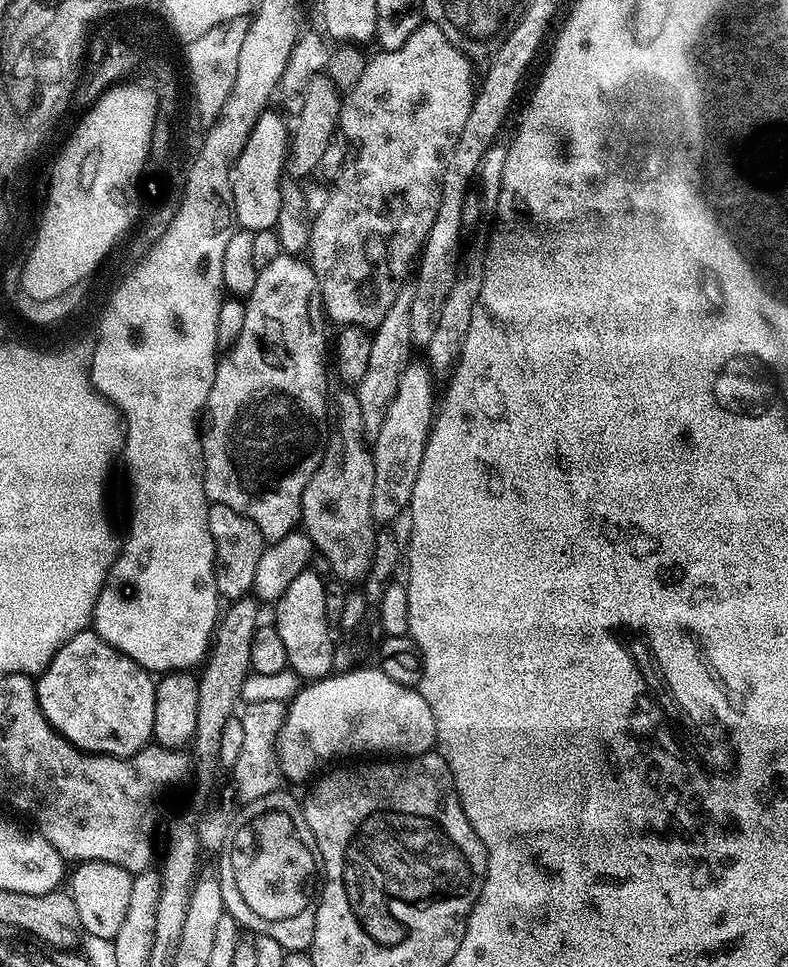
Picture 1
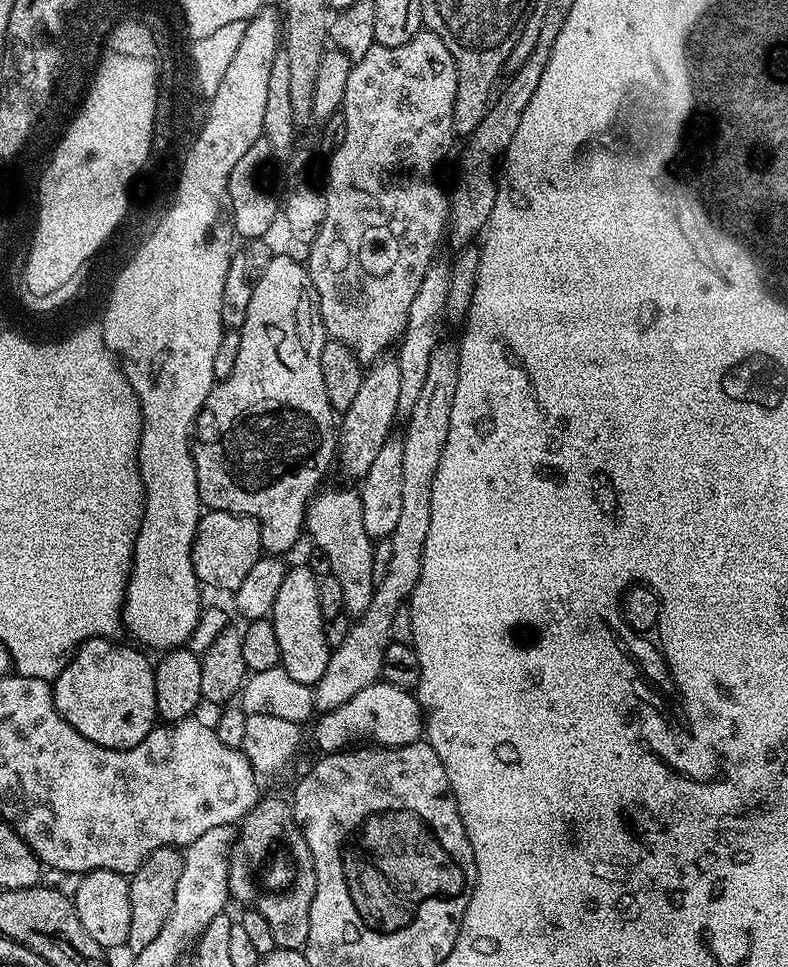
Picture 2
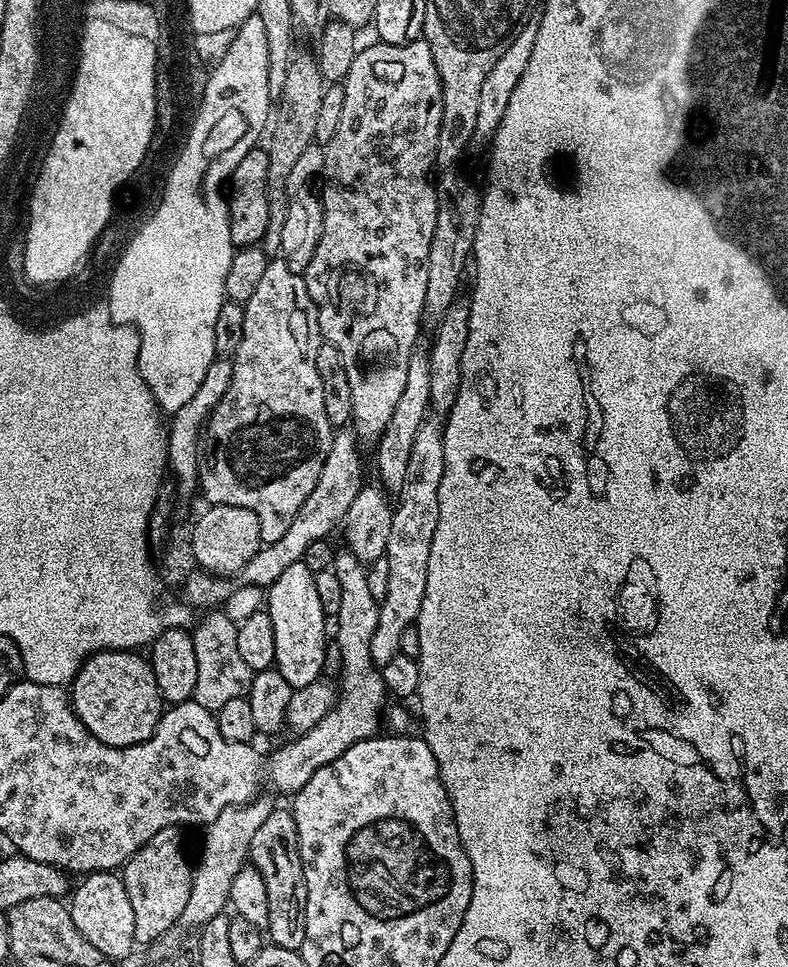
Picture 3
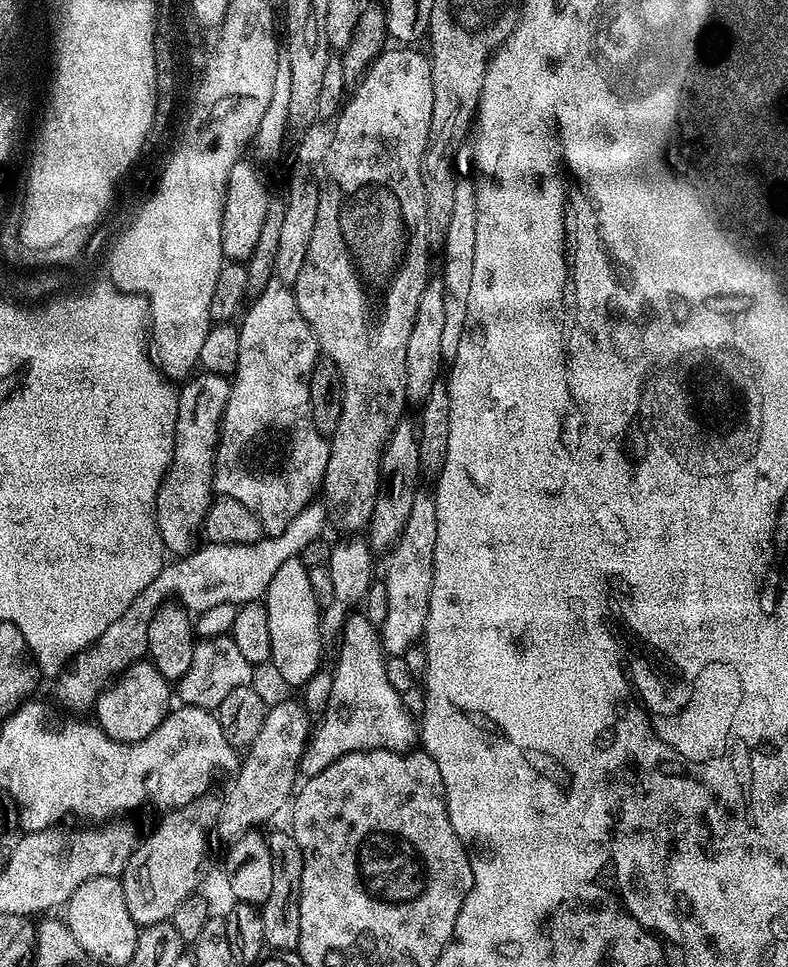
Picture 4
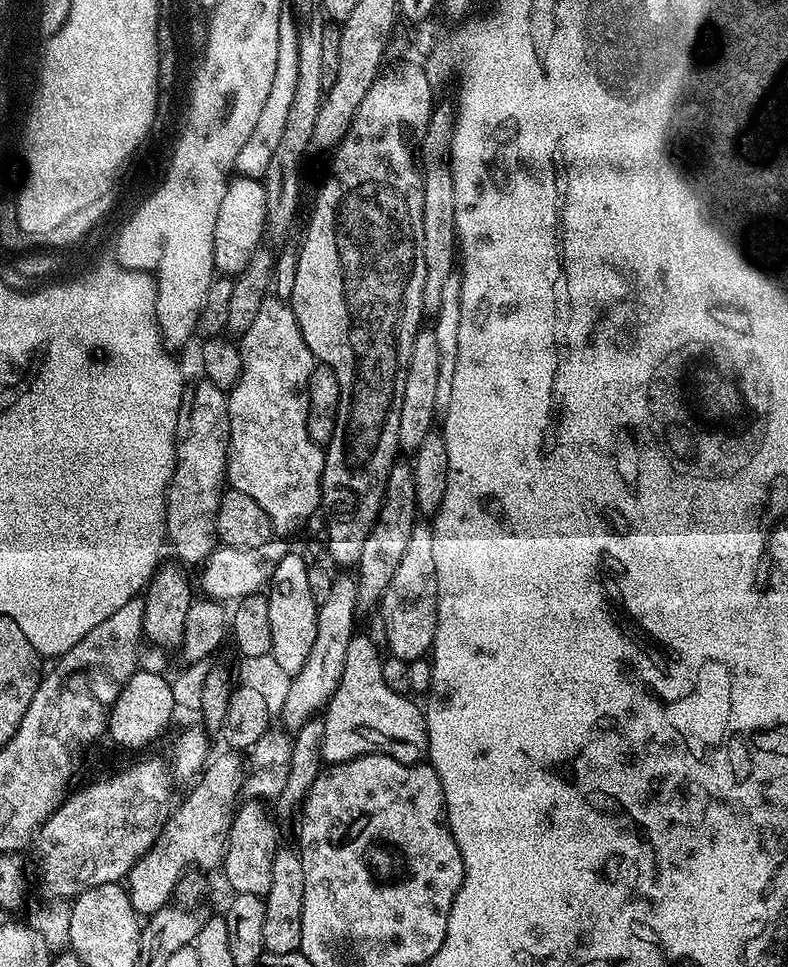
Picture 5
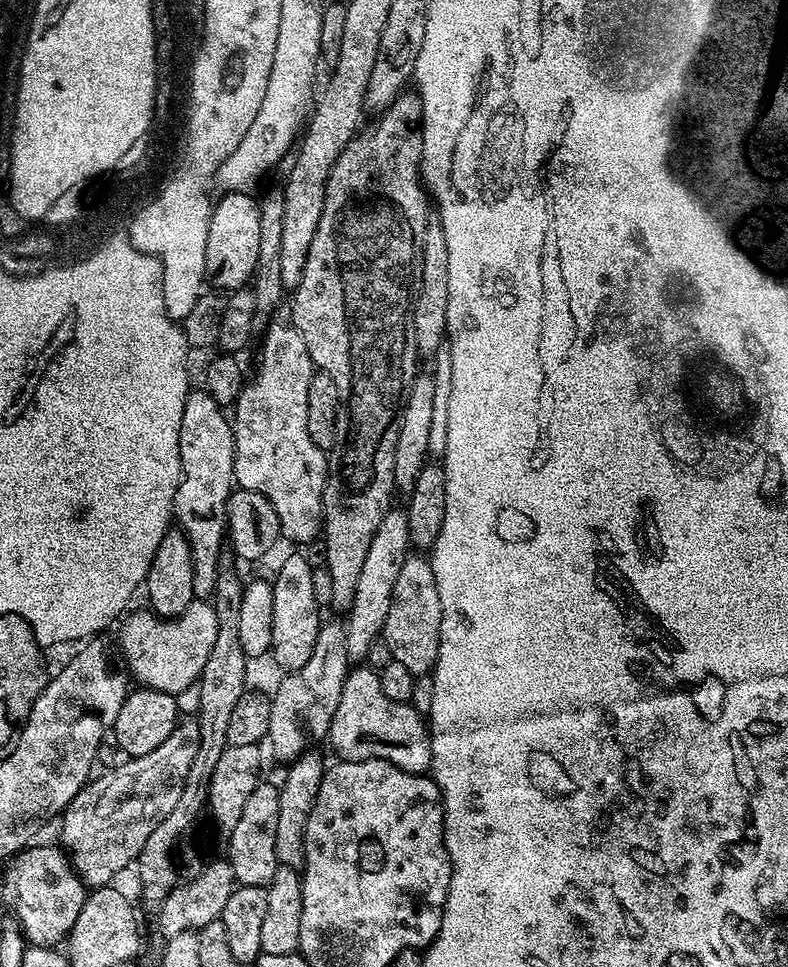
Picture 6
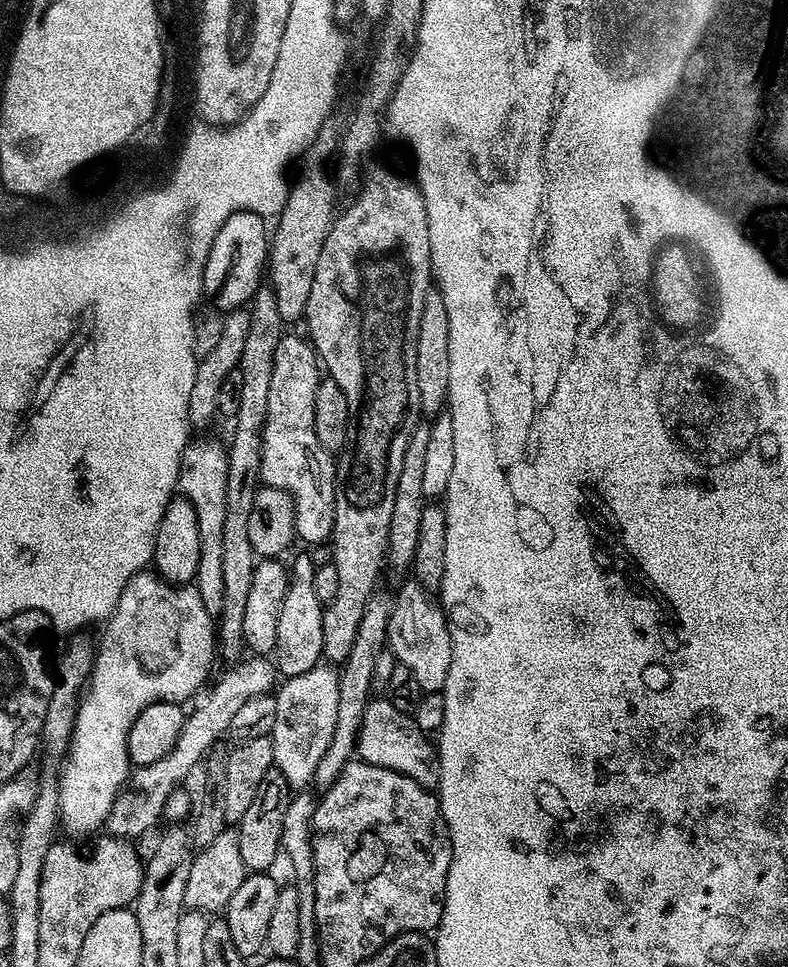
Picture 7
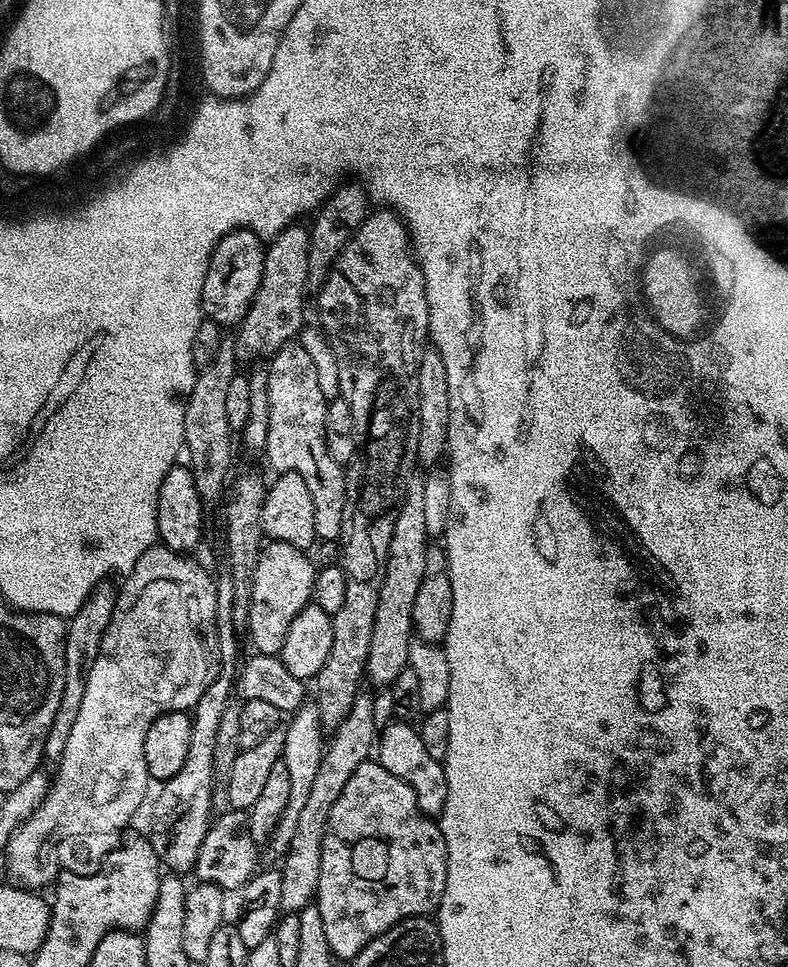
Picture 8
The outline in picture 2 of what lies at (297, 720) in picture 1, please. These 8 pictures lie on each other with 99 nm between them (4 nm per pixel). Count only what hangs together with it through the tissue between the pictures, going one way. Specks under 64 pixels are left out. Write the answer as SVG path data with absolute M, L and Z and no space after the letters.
M383 682L366 686L366 690L358 690L350 702L332 712L323 713L319 719L316 724L316 744L324 754L339 752L360 741L386 748L401 748L417 743L426 732L426 717L415 695L407 688Z

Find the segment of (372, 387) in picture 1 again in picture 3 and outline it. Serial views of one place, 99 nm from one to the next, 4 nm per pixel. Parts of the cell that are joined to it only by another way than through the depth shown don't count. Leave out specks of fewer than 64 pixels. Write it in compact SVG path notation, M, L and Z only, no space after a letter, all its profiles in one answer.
M340 430L333 435L330 454L326 454L326 462L322 462L322 474L318 474L318 482L314 490L310 490L310 498L302 502L298 514L294 514L294 522L290 522L290 530L278 538L278 542L267 546L261 546L258 554L246 562L242 573L243 583L257 584L260 588L267 589L282 573L294 562L304 560L307 552L315 546L319 540L324 540L332 531L341 527L346 510L350 510L350 502L360 492L362 487L362 470L364 460L360 457L361 445L355 431Z

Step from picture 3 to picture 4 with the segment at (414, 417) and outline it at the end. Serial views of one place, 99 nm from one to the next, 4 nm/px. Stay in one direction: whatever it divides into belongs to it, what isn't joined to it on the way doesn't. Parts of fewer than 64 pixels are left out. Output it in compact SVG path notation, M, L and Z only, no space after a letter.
M401 418L394 426L390 438L384 447L384 453L380 459L380 489L374 502L372 518L367 523L367 539L373 549L391 549L400 536L402 526L406 526L406 518L410 518L410 509L414 506L416 493L421 491L420 472L420 438L418 428L408 418Z

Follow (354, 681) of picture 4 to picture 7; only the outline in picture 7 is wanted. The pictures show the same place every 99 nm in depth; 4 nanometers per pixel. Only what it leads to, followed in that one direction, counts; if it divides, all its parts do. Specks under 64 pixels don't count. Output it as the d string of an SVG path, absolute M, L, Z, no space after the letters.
M373 698L364 711L356 750L359 759L367 764L406 774L406 778L414 778L414 782L432 790L440 783L440 758L433 741L431 744L428 740L431 739L418 728L409 713L396 709L386 698Z

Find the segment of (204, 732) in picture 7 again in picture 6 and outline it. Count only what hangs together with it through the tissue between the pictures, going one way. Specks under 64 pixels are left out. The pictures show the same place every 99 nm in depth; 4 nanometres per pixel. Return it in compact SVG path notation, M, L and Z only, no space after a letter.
M181 719L158 750L125 759L125 764L110 769L105 776L97 775L70 801L58 820L59 843L85 885L111 885L112 879L137 859L150 834L177 805L199 749L199 723Z

